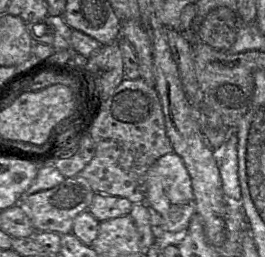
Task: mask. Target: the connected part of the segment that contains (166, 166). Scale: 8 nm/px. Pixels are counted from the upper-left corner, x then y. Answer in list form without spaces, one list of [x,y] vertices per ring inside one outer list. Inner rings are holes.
[[[176,153],[160,157],[146,172],[145,203],[161,215],[167,235],[187,229],[191,217],[196,213],[196,203],[191,178],[183,160]]]

